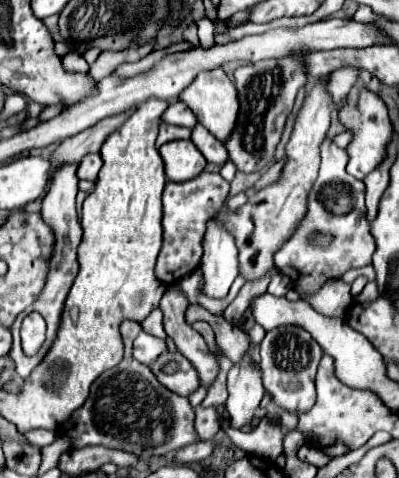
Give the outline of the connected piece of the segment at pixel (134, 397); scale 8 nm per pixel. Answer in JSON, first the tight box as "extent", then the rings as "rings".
{"extent":[57,321,197,457],"rings":[[[135,321],[121,323],[119,333],[125,345],[123,361],[97,377],[91,385],[87,401],[79,409],[75,409],[65,423],[57,427],[57,435],[67,437],[73,449],[103,445],[109,449],[135,451],[135,455],[159,457],[197,441],[193,431],[195,413],[189,405],[189,399],[167,391],[155,379],[155,375],[151,375],[151,369],[147,365],[133,359],[131,347],[139,331],[141,325]]]}

